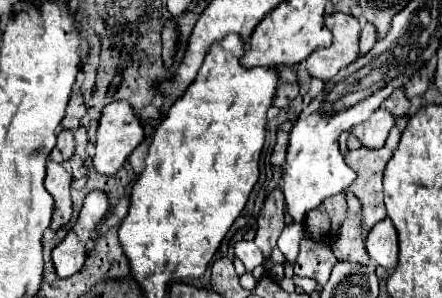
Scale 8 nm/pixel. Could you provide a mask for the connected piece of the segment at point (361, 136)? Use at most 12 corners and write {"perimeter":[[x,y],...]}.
{"perimeter":[[375,111],[371,119],[351,129],[369,149],[385,145],[393,115]]}

